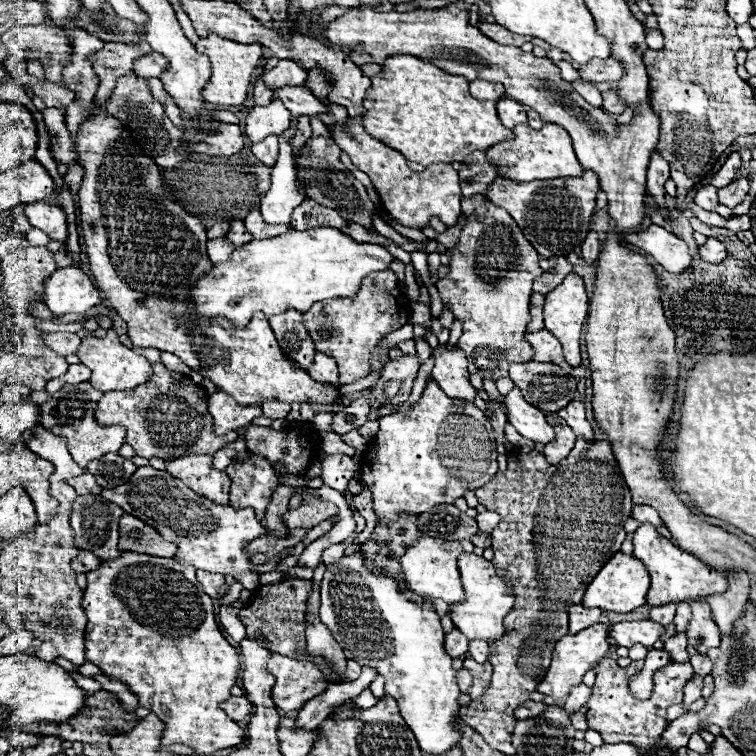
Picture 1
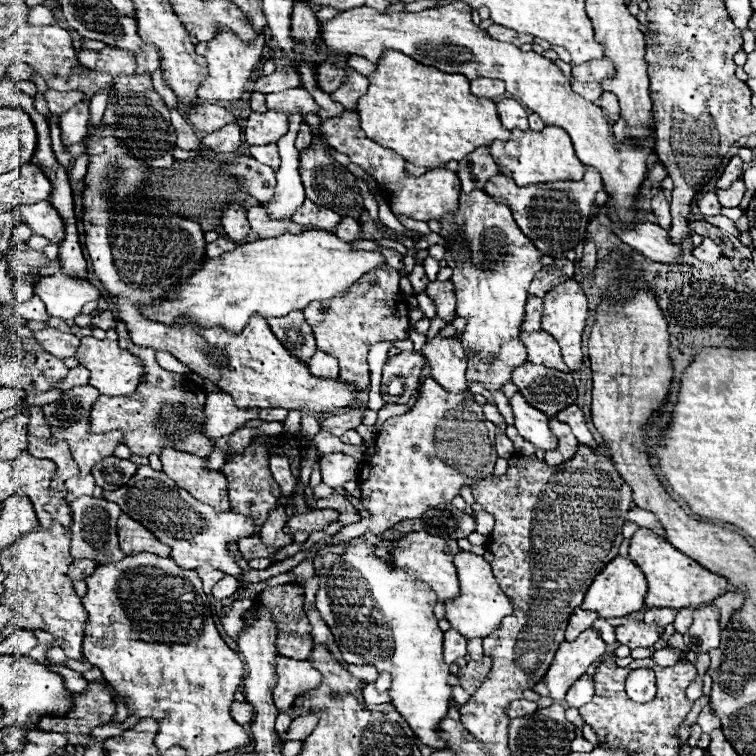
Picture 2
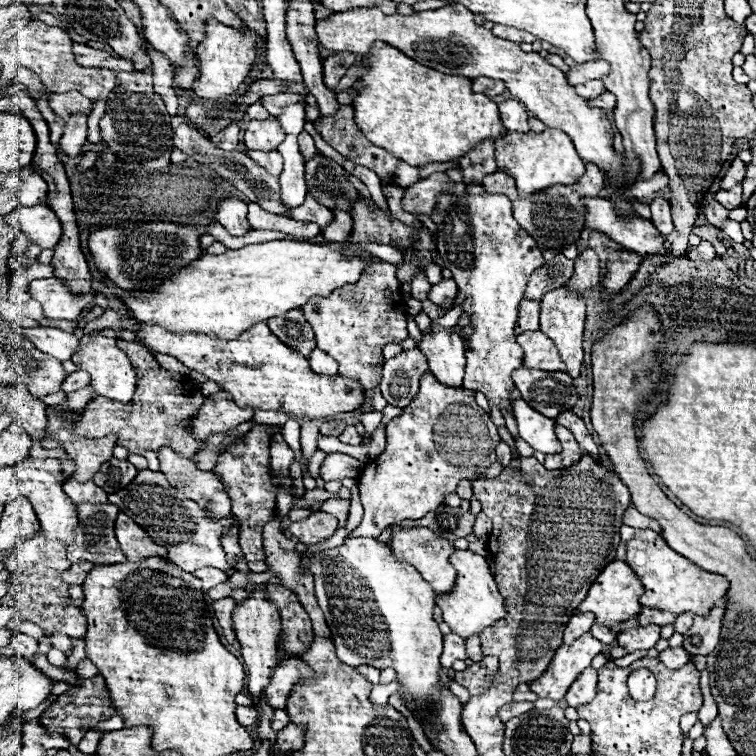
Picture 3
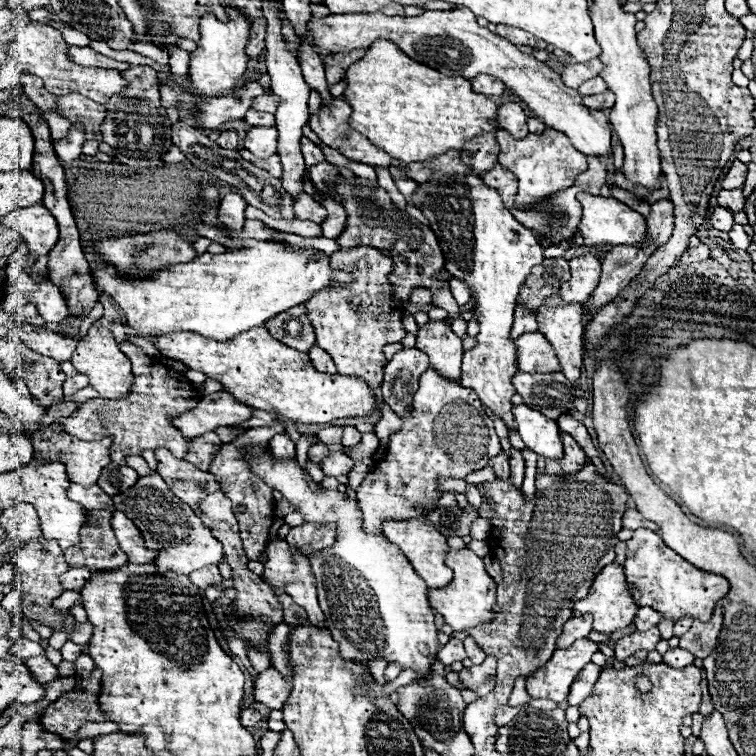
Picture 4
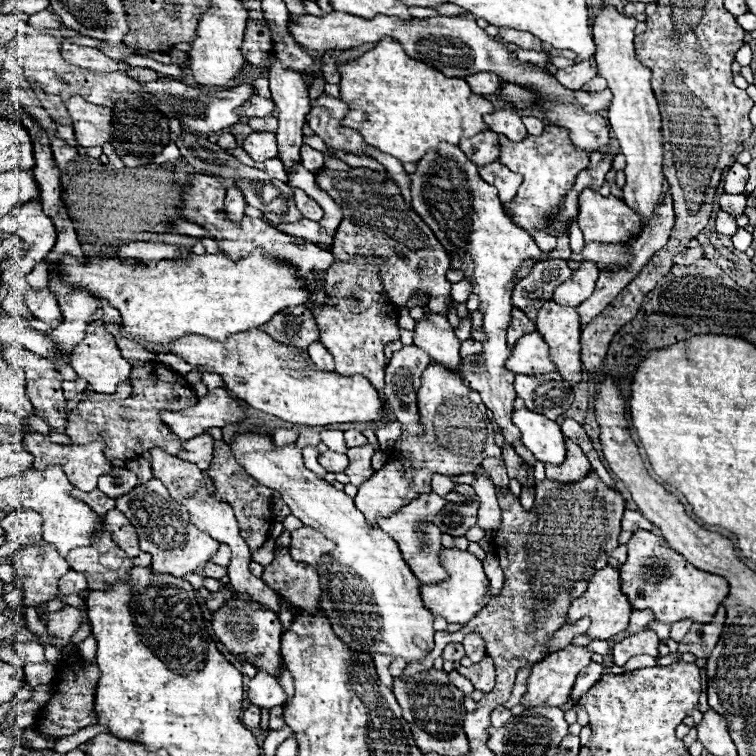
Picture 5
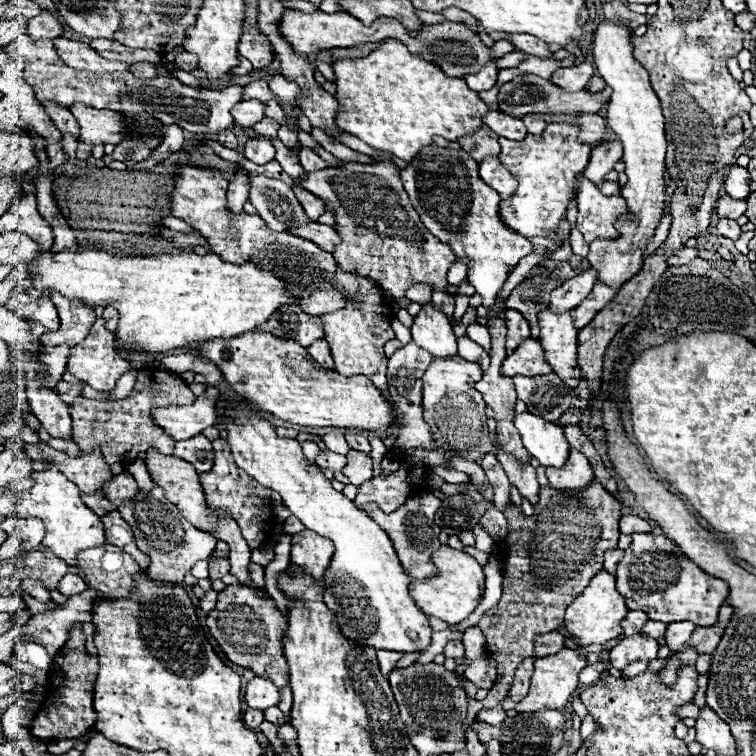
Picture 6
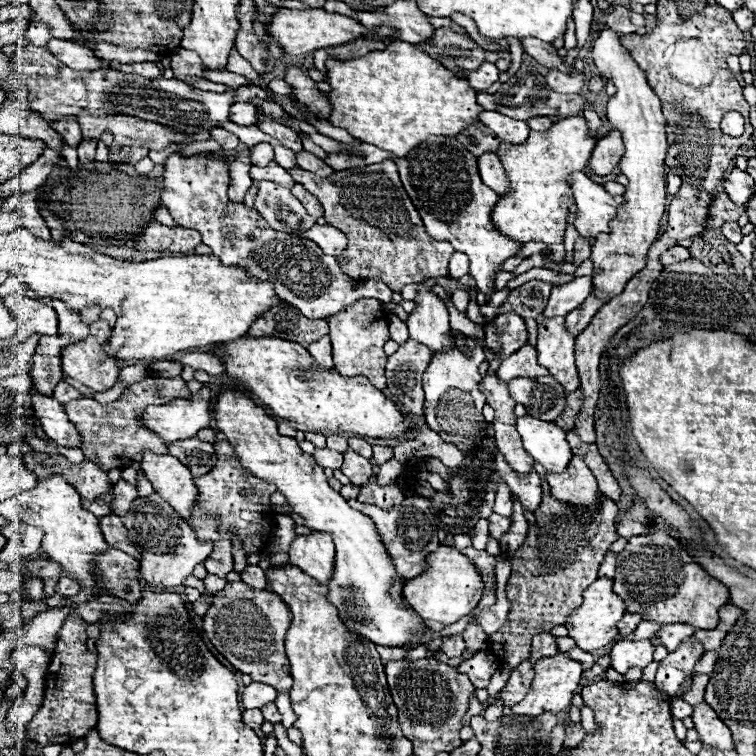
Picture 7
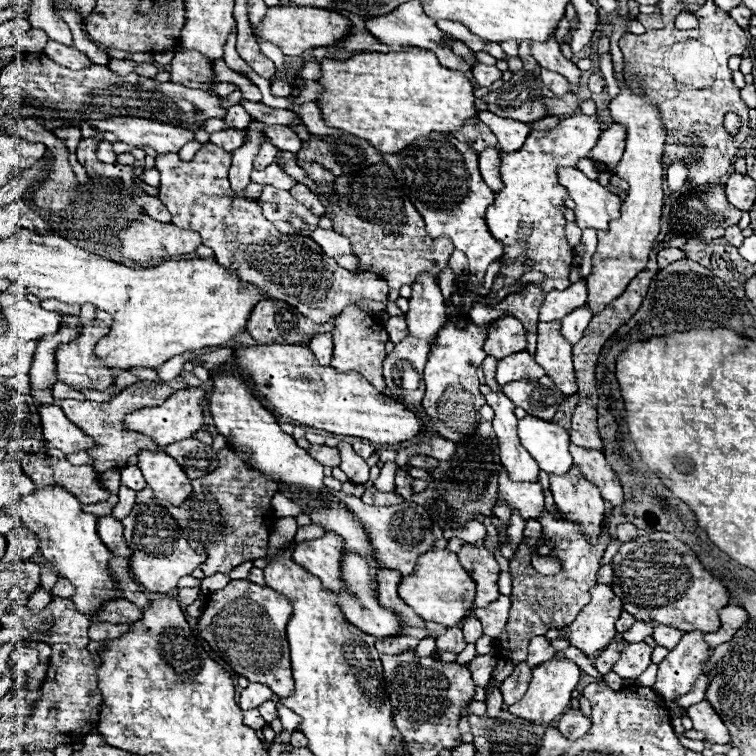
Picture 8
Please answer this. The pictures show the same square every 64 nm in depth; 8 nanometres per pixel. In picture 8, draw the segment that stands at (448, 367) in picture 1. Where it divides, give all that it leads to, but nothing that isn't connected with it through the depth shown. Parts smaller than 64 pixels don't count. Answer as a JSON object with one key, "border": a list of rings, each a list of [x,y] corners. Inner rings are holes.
{"border":[[[418,276],[412,284],[408,302],[410,308],[406,312],[406,324],[410,328],[410,334],[434,344],[438,330],[448,320],[444,316],[444,298],[436,276]]]}

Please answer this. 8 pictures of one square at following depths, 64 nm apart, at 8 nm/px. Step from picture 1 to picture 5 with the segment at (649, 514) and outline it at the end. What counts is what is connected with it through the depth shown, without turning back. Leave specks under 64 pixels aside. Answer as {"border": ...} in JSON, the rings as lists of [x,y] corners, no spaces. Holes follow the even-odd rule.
{"border":[[[626,510],[624,518],[622,518],[622,530],[624,532],[636,532],[636,530],[648,530],[648,532],[652,532],[654,524],[648,522],[640,512]]]}

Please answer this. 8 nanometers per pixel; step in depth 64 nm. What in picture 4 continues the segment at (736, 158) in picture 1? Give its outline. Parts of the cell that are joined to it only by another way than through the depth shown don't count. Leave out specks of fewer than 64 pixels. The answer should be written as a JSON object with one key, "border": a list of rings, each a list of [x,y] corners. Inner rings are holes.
{"border":[[[734,160],[726,178],[722,180],[722,188],[742,188],[746,180],[746,164],[742,164],[740,160]]]}

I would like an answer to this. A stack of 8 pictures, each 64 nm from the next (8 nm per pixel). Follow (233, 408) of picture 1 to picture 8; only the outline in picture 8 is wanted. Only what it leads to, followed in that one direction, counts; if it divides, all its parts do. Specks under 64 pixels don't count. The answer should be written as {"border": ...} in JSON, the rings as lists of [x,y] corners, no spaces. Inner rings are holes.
{"border":[[[186,388],[180,392],[174,392],[164,404],[154,408],[142,408],[126,416],[126,428],[130,432],[144,432],[146,436],[152,436],[160,448],[166,448],[168,444],[176,444],[180,440],[190,438],[194,432],[198,432],[204,426],[202,416],[202,404],[204,404],[204,390],[202,388]]]}

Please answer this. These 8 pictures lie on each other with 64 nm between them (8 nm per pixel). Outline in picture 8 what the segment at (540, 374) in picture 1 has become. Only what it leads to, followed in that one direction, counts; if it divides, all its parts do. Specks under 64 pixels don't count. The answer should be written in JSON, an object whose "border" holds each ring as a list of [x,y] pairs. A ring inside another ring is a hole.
{"border":[[[548,376],[538,380],[518,380],[502,386],[504,394],[520,408],[524,408],[530,416],[552,420],[558,406],[562,404],[562,392],[552,384]]]}

